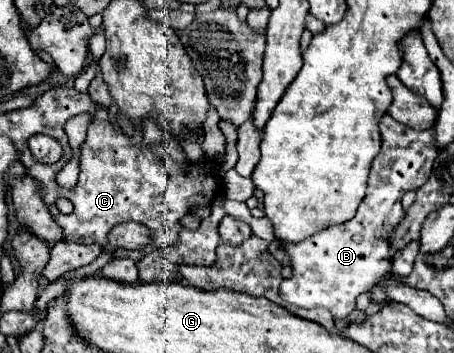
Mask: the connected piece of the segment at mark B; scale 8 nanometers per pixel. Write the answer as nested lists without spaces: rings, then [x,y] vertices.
[[[389,114],[381,118],[379,130],[381,130],[381,152],[375,156],[375,162],[371,164],[367,194],[359,204],[357,214],[349,222],[343,222],[339,226],[327,226],[327,230],[319,230],[319,234],[313,234],[303,242],[285,244],[293,270],[291,278],[283,280],[279,286],[279,294],[285,302],[295,306],[325,306],[335,320],[345,320],[355,310],[357,296],[363,294],[367,286],[379,282],[379,278],[389,270],[391,246],[387,242],[387,236],[403,220],[405,212],[401,208],[401,198],[407,190],[421,188],[427,182],[433,168],[433,160],[437,158],[437,148],[435,148],[435,132],[415,132],[409,126],[395,122]]]

